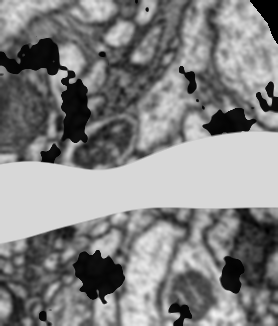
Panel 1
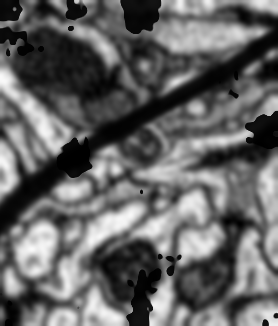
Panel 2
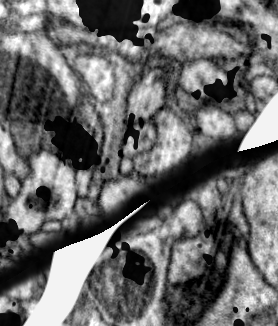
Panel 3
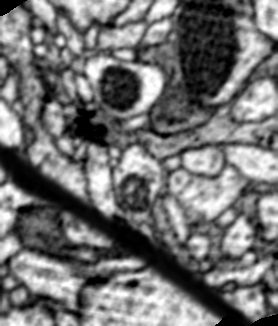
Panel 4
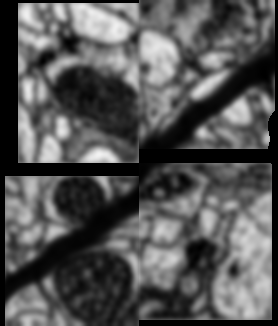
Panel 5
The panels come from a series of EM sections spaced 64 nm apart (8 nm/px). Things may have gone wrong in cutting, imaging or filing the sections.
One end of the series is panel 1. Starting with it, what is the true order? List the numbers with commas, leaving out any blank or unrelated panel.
1, 2, 3, 4, 5

